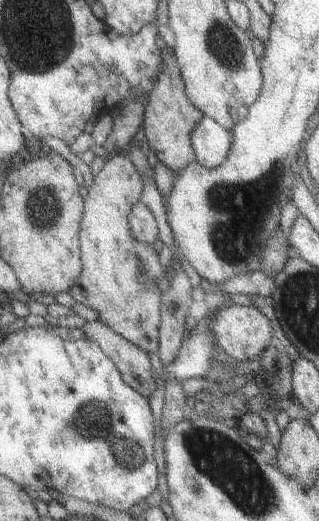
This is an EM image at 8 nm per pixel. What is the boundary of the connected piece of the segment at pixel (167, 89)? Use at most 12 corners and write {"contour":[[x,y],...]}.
{"contour":[[173,48],[146,107],[142,140],[177,175],[199,162],[191,103]]}

